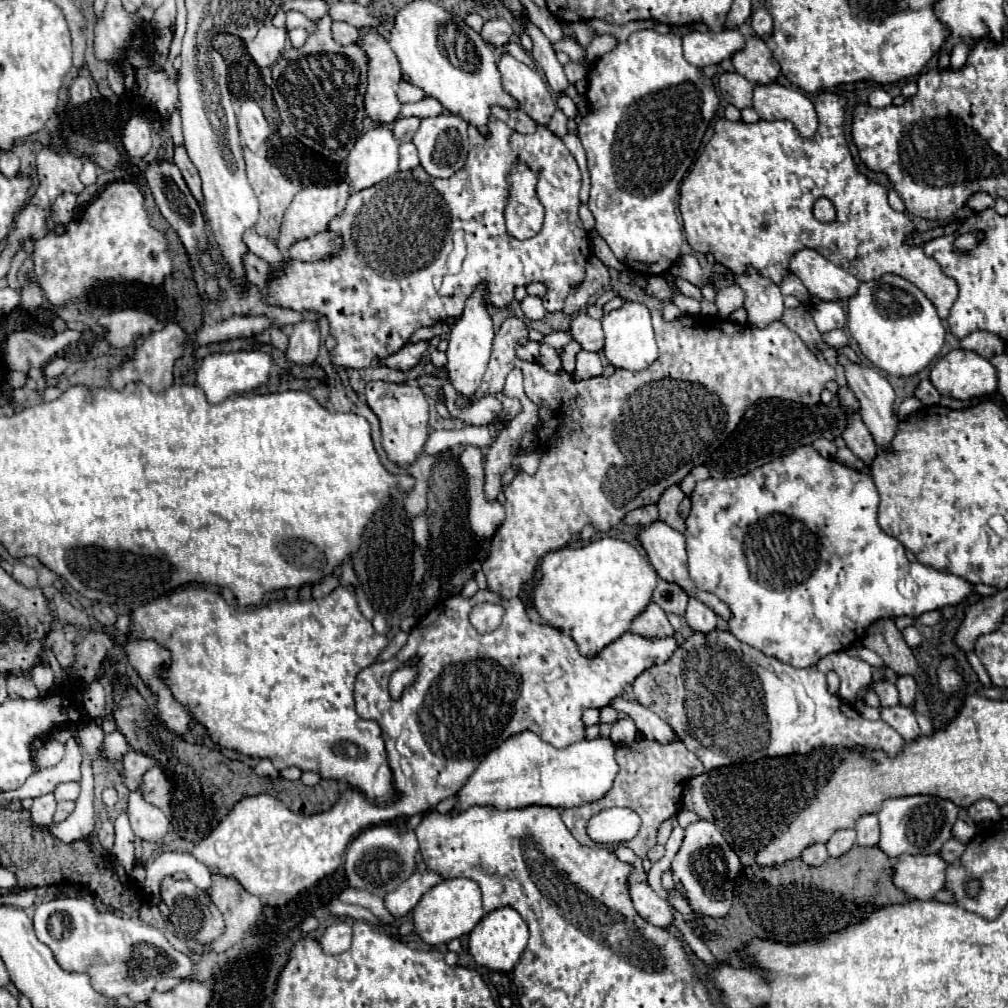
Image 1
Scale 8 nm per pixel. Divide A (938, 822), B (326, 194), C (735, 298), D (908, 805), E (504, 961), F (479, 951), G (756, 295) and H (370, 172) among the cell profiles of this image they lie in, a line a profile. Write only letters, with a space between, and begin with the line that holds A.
A D
B
C
E F
G
H

